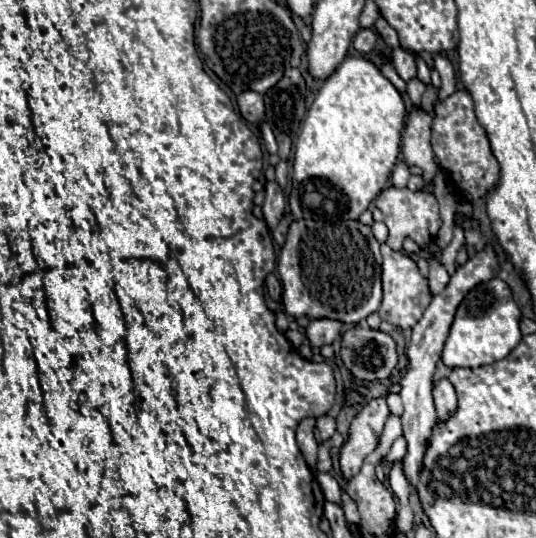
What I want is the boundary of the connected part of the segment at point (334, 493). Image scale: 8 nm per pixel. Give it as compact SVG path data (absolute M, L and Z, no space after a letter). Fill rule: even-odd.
M318 473L316 479L318 479L320 487L322 487L322 493L324 493L326 501L332 501L332 503L342 507L342 489L340 489L338 481L328 473Z

